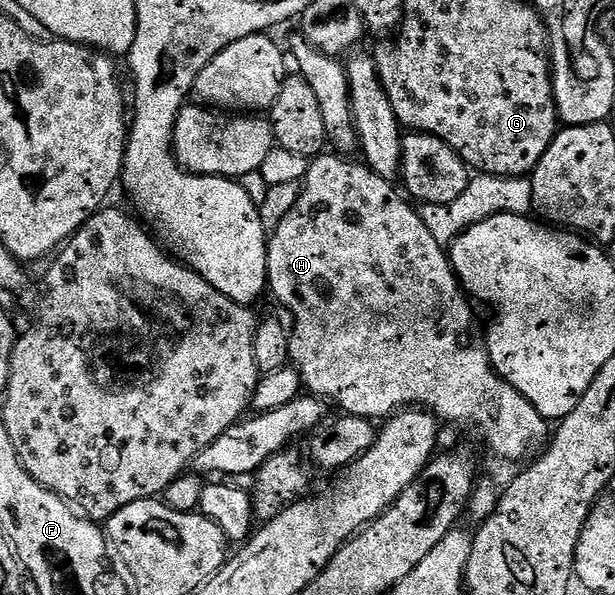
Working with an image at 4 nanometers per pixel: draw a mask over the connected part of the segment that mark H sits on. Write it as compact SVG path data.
M321 153L309 162L308 172L304 174L297 203L290 209L290 213L286 214L276 231L271 232L268 241L270 295L273 295L292 314L288 337L288 358L291 366L295 367L296 372L300 374L301 384L313 396L319 397L329 404L337 403L344 415L356 415L358 418L371 421L384 421L398 411L423 409L431 411L437 420L444 422L445 419L448 423L465 423L466 426L480 431L481 437L488 442L489 449L500 459L531 460L537 453L543 452L549 442L549 420L544 419L542 413L538 413L538 409L534 409L534 405L530 405L530 401L526 401L526 397L522 397L522 393L518 393L518 389L514 389L493 371L492 363L488 360L487 350L476 351L471 337L468 336L468 330L472 327L471 305L473 306L473 304L466 298L460 278L456 276L456 270L452 268L449 252L444 245L434 239L433 234L422 221L419 210L401 194L398 187L398 192L396 192L395 186L397 187L397 184L393 180L378 177L378 173L374 173L363 162L355 163L352 157L345 157L340 153Z

